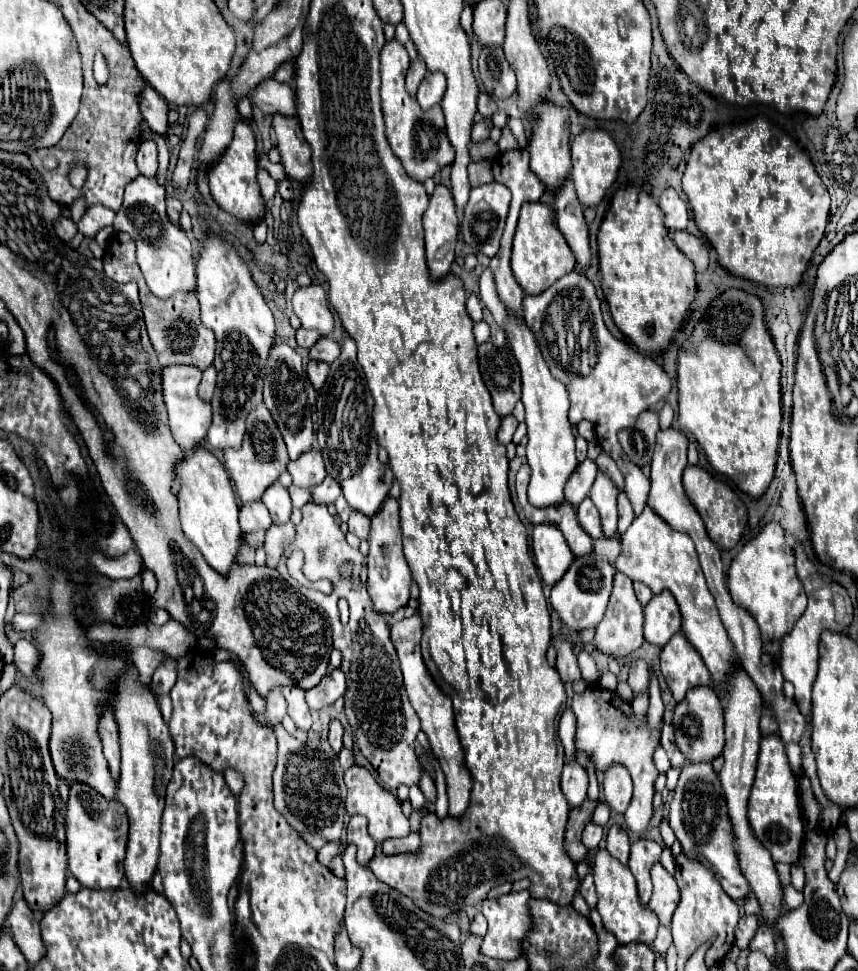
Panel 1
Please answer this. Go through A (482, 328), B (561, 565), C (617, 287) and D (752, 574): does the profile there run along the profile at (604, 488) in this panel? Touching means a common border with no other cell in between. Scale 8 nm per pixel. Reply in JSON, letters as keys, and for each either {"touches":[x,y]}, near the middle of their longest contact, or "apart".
{"A":"apart","B":"apart","C":"apart","D":"apart"}

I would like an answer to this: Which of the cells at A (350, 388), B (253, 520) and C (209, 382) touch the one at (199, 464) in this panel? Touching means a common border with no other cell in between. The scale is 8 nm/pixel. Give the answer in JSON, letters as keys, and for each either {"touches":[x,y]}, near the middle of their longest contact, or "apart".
{"A":"apart","B":{"touches":[238,520]},"C":"apart"}

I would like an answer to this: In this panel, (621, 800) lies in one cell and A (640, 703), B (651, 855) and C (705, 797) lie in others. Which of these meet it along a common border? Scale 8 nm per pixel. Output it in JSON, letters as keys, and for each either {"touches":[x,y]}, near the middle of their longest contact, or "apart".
{"A":"apart","B":"apart","C":"apart"}

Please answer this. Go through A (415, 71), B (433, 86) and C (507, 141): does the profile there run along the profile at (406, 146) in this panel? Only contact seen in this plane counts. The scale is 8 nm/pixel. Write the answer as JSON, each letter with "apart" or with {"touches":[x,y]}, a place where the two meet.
{"A":{"touches":[404,82]},"B":{"touches":[424,109]},"C":"apart"}

